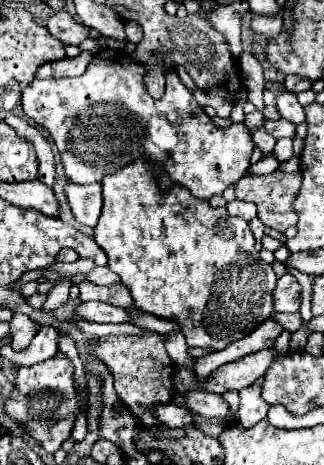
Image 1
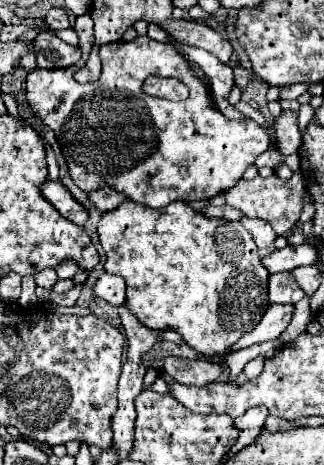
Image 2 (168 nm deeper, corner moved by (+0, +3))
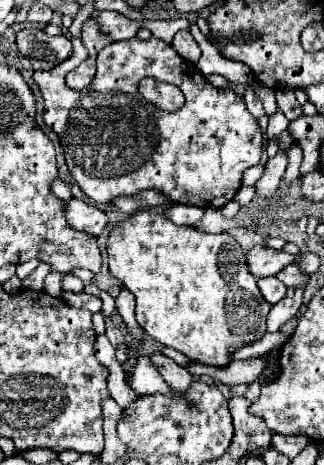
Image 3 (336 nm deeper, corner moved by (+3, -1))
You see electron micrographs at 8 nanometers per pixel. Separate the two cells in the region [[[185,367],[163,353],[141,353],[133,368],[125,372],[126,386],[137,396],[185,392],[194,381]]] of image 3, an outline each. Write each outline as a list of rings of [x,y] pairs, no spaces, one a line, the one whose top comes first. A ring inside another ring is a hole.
[[[141,353],[134,366],[125,372],[126,386],[137,396],[152,395],[152,393],[174,394],[173,389],[162,381],[161,375],[150,361],[151,353]]]
[[[153,353],[150,361],[157,368],[162,381],[165,381],[173,392],[185,392],[194,378],[185,369],[186,366],[178,365],[173,359],[166,357],[163,353]]]

